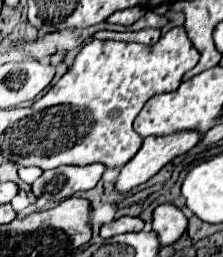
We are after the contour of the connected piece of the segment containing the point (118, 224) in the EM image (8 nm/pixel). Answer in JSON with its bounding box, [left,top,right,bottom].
[99,216,145,240]

